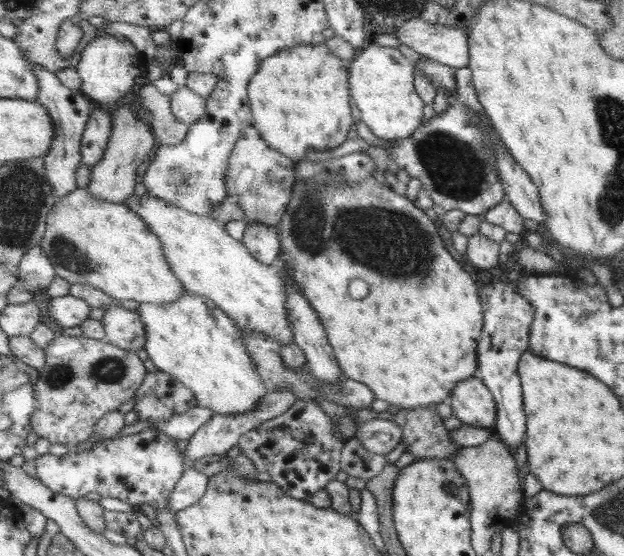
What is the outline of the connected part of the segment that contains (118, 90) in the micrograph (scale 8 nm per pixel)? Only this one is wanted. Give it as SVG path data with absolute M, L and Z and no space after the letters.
M103 34L85 48L84 57L77 67L84 82L81 91L97 105L112 106L115 102L121 102L129 92L133 92L137 78L145 75L147 62L148 59L129 40Z

